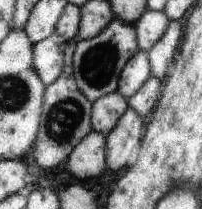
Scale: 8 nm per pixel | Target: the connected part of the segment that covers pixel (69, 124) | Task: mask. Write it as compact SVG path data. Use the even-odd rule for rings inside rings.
M68 39L67 55L64 61L64 73L56 83L48 86L48 94L44 97L44 112L41 114L40 130L37 134L36 148L31 154L40 166L45 168L63 167L75 146L83 140L92 126L92 102L87 100L77 87L73 77L72 58L75 53L77 39Z

